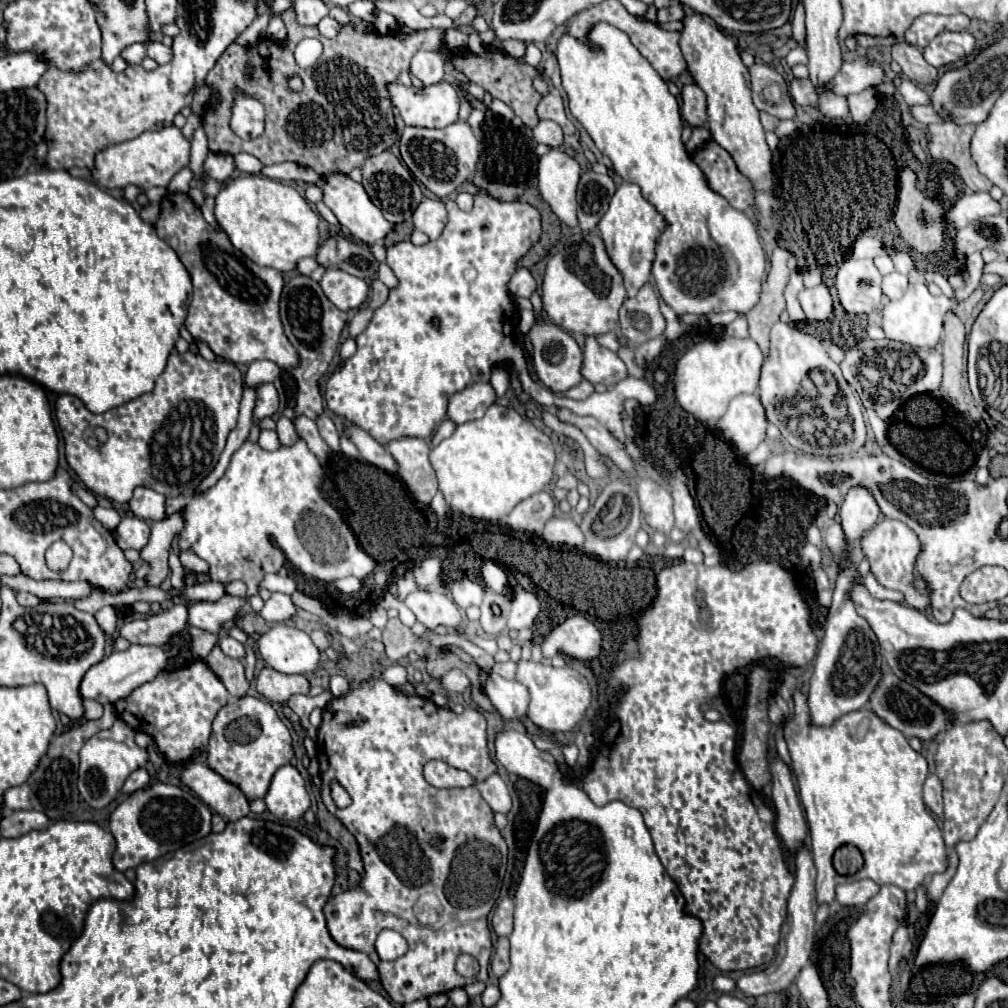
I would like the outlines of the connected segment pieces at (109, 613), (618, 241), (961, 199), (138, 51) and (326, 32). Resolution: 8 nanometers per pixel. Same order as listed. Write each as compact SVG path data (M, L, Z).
M102 607L96 615L96 621L98 625L104 629L104 633L110 637L114 631L116 631L116 625L118 625L118 615L114 611L114 607Z
M622 183L616 189L616 195L610 201L606 215L598 223L600 235L606 243L606 251L612 263L620 269L624 277L624 287L628 291L628 299L632 299L642 285L646 285L652 277L652 263L656 257L656 245L666 229L666 219L652 207L640 193L640 187L634 183Z
M962 193L948 207L946 223L952 225L954 229L962 229L980 217L998 215L998 213L1002 213L1000 203L994 201L988 193Z
M136 43L136 45L132 45L132 47L128 47L128 49L122 51L122 57L124 57L126 63L130 63L130 65L140 63L140 61L144 59L144 55L146 55L146 49L144 49L144 45L140 45L140 43Z
M324 17L320 23L318 23L318 29L320 29L320 33L324 35L324 37L336 37L336 31L340 29L340 25L332 19L332 17Z

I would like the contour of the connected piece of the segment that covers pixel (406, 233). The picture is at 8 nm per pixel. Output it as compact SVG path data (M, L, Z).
M400 223L400 225L396 225L396 227L386 235L384 245L390 247L390 245L394 245L394 243L398 243L398 241L404 241L404 239L410 237L410 233L412 233L412 225L410 225L410 223Z

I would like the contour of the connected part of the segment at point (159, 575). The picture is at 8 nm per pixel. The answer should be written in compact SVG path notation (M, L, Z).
M162 519L152 525L150 541L140 549L142 561L150 565L150 585L158 587L168 575L168 549L176 531L180 531L180 519Z

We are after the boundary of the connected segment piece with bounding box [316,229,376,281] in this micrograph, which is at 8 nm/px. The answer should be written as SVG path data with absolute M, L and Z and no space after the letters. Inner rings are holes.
M330 229L326 241L320 243L316 251L316 263L326 269L340 269L360 279L370 281L376 273L376 259L374 255L344 237L338 229Z

